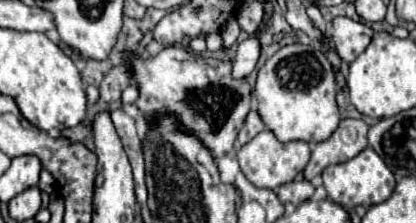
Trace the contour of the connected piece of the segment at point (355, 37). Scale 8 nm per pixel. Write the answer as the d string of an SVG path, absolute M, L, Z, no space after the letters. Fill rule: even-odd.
M336 17L332 21L332 41L344 63L352 63L368 47L372 35L374 31L368 25L348 17Z

